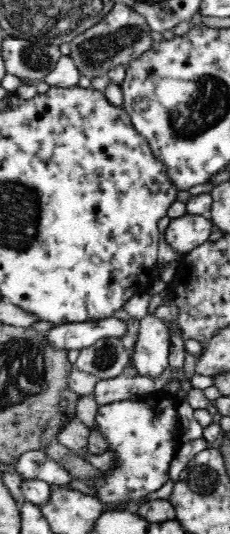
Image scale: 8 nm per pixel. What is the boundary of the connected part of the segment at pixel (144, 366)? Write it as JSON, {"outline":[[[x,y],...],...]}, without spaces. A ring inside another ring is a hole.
{"outline":[[[147,314],[139,325],[134,362],[139,375],[155,378],[168,363],[169,323],[154,314]]]}

